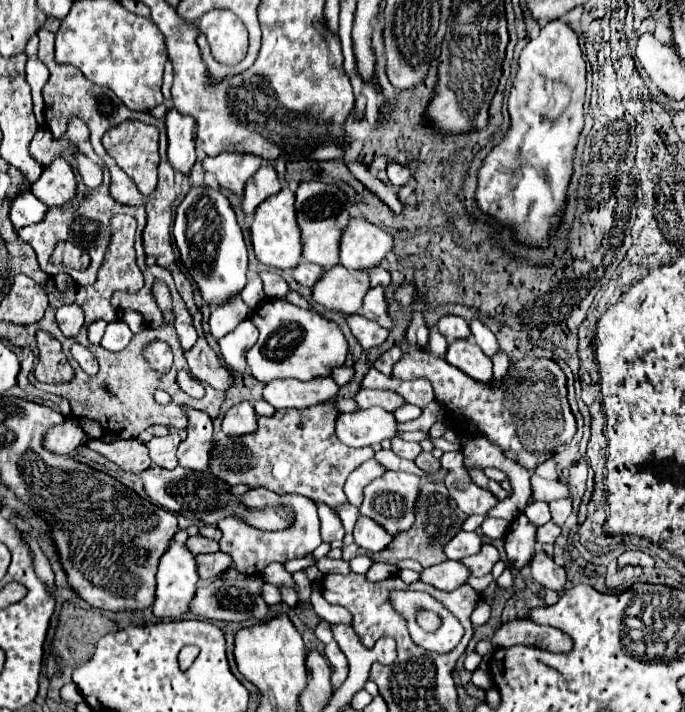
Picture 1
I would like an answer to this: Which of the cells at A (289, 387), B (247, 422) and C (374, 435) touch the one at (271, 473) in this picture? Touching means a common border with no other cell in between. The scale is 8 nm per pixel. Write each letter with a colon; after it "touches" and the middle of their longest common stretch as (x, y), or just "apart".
A: touches (305, 408)
B: touches (244, 435)
C: touches (342, 441)

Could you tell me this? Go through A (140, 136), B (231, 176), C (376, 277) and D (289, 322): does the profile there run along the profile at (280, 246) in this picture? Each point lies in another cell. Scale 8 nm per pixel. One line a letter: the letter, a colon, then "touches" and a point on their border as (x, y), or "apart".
A: apart
B: apart
C: apart
D: apart

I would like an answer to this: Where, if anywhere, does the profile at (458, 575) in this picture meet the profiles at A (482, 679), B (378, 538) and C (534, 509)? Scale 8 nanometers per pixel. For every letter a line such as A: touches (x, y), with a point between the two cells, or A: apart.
A: apart
B: apart
C: apart

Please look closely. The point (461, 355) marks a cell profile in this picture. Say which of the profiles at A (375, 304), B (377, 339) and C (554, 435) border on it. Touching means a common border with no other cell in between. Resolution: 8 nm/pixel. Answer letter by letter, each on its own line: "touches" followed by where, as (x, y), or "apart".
A: apart
B: apart
C: touches (465, 373)

